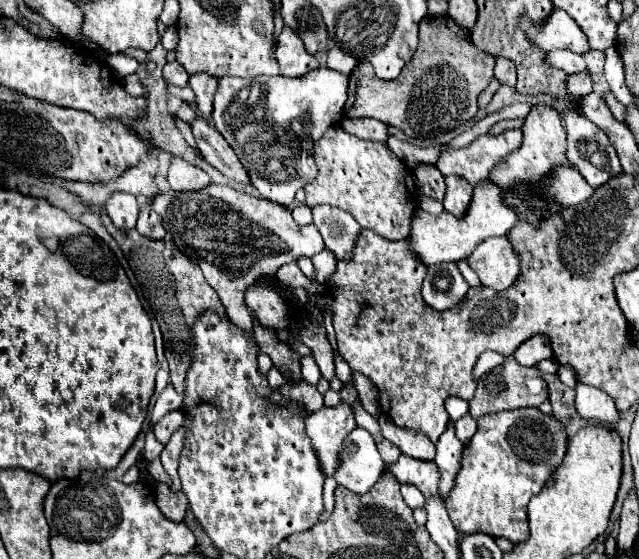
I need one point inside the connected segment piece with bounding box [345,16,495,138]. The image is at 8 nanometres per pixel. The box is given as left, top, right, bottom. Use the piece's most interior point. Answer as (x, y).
(437, 91)

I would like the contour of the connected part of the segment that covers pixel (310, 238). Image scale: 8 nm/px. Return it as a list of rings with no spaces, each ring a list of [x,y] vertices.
[[[209,184],[195,192],[163,192],[151,198],[153,210],[163,218],[167,234],[203,272],[209,286],[219,294],[231,322],[253,338],[251,312],[245,306],[245,292],[263,274],[275,274],[283,264],[301,256],[311,258],[325,248],[313,224],[299,228],[291,212],[275,202],[253,198],[223,184]]]

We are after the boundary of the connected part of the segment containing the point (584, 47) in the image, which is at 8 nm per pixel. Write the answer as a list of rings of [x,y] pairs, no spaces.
[[[553,8],[553,12],[541,24],[533,22],[527,16],[521,16],[519,30],[525,32],[527,40],[543,52],[571,50],[583,54],[589,50],[587,36],[581,32],[577,22],[559,8]]]

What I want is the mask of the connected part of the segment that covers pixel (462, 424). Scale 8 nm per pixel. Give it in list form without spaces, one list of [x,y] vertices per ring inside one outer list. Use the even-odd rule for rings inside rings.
[[[463,416],[461,420],[457,420],[455,422],[455,432],[457,432],[457,438],[463,442],[463,444],[467,444],[471,438],[473,438],[473,434],[475,434],[475,418],[473,416]]]

